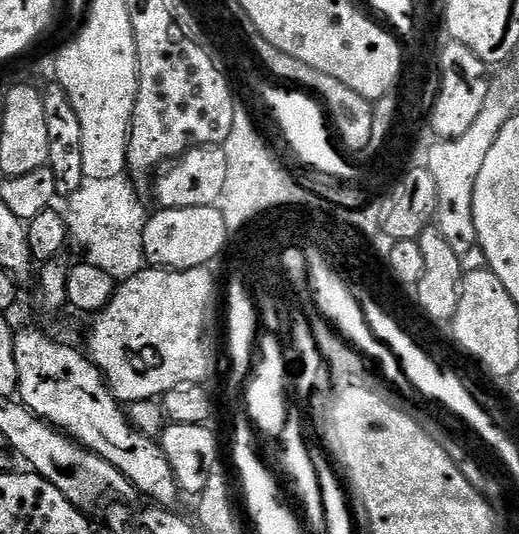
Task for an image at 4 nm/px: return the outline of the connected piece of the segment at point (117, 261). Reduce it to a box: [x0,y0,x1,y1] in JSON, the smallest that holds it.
[64,175,145,281]

